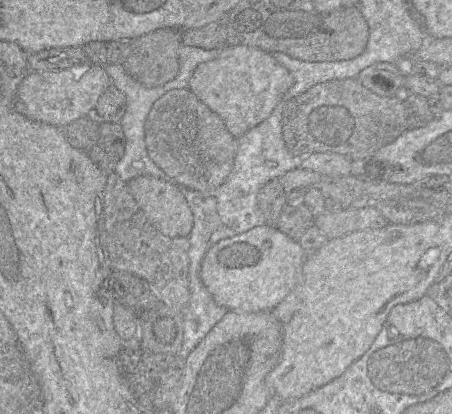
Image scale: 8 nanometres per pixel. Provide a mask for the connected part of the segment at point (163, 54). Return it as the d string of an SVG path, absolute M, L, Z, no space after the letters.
M162 28L145 34L132 42L132 50L123 64L128 74L147 87L161 86L176 78L179 73L179 48L182 43L182 30Z

